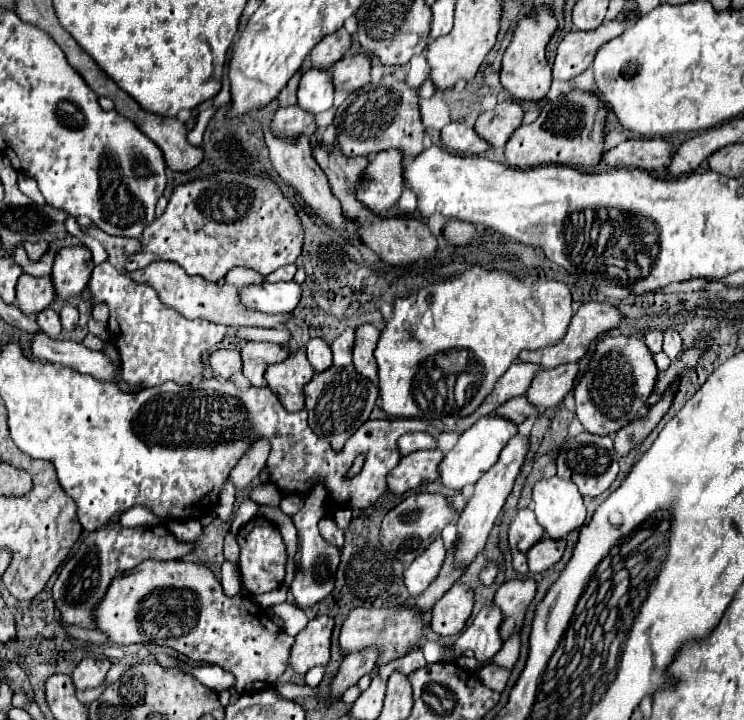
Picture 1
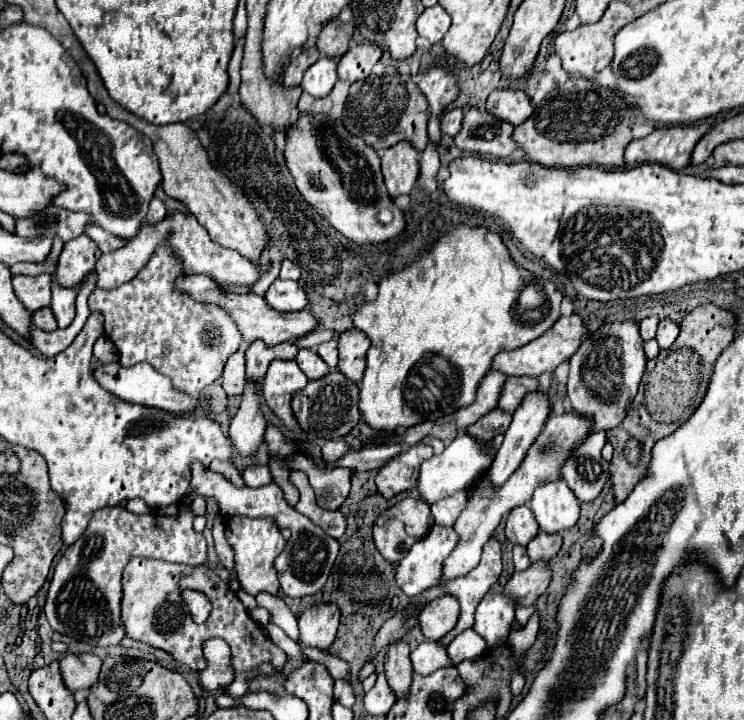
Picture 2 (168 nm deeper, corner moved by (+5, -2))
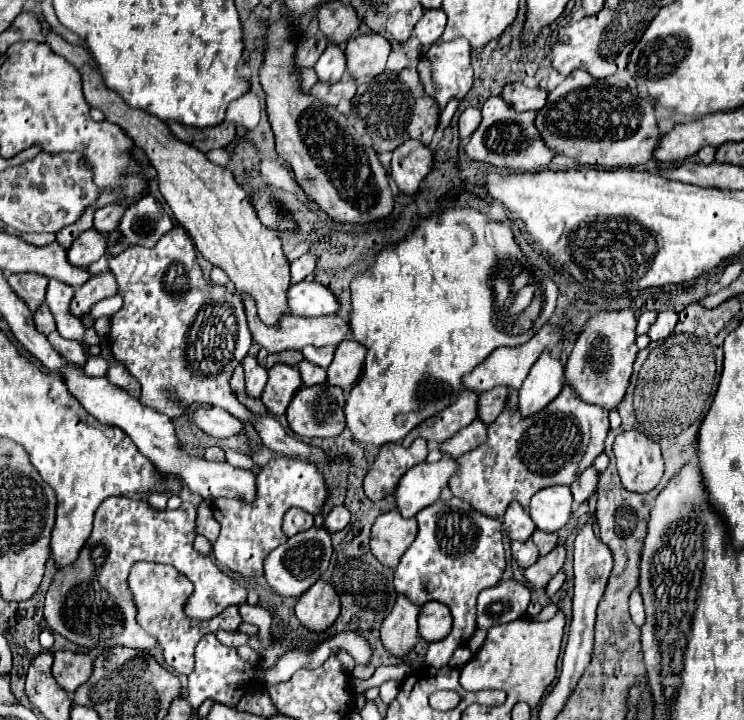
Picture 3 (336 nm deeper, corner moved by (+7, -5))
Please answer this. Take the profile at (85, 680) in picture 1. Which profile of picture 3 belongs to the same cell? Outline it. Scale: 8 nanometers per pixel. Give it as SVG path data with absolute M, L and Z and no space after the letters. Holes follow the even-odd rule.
M56 651L52 673L58 685L70 693L74 693L82 683L86 683L94 669L94 659L86 653L72 653L72 651Z

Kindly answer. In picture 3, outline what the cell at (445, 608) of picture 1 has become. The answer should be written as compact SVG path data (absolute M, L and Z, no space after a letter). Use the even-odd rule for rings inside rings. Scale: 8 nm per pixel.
M430 601L422 605L418 615L418 631L420 637L428 643L442 641L452 631L450 609L438 601Z

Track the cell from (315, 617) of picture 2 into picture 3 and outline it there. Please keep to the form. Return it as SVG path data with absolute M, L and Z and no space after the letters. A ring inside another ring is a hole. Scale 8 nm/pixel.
M326 581L314 583L296 603L298 621L312 633L322 635L340 615L340 599L334 587Z

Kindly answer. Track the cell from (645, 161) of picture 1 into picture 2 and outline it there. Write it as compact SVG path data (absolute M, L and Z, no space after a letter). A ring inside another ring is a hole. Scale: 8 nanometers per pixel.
M710 124L694 126L662 126L650 136L634 140L626 148L626 164L656 162L672 170L680 170L690 164L696 142L710 130Z

